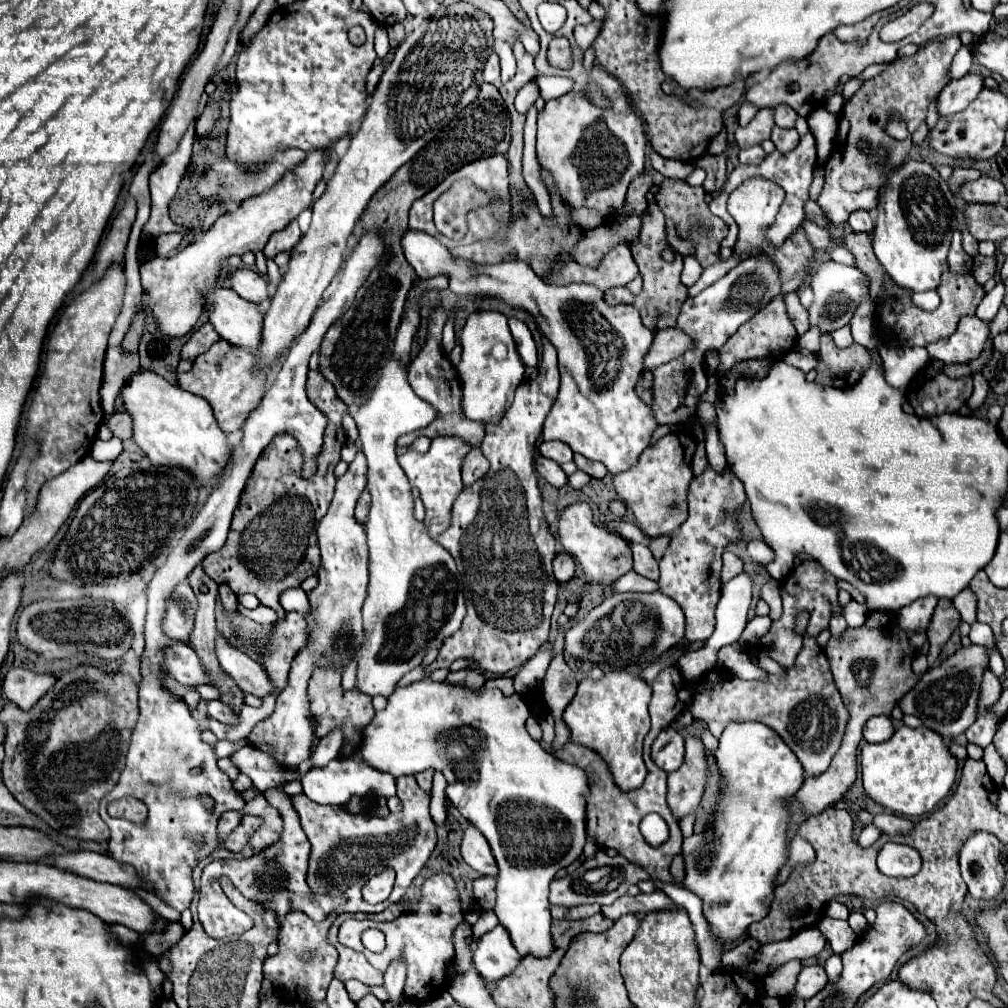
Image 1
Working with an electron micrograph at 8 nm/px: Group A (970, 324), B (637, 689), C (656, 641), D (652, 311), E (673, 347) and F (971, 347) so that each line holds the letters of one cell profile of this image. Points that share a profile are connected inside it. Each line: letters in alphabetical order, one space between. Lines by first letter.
A F
B
C
D
E

